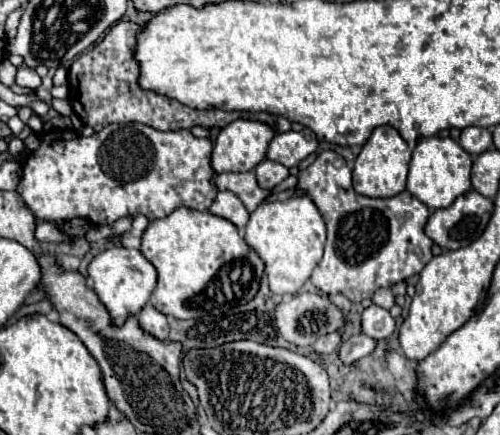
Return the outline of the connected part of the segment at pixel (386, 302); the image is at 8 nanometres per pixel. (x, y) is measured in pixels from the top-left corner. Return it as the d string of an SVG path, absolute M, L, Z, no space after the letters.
M378 289L374 295L372 295L372 303L382 307L382 309L390 309L394 305L394 295L390 289Z

